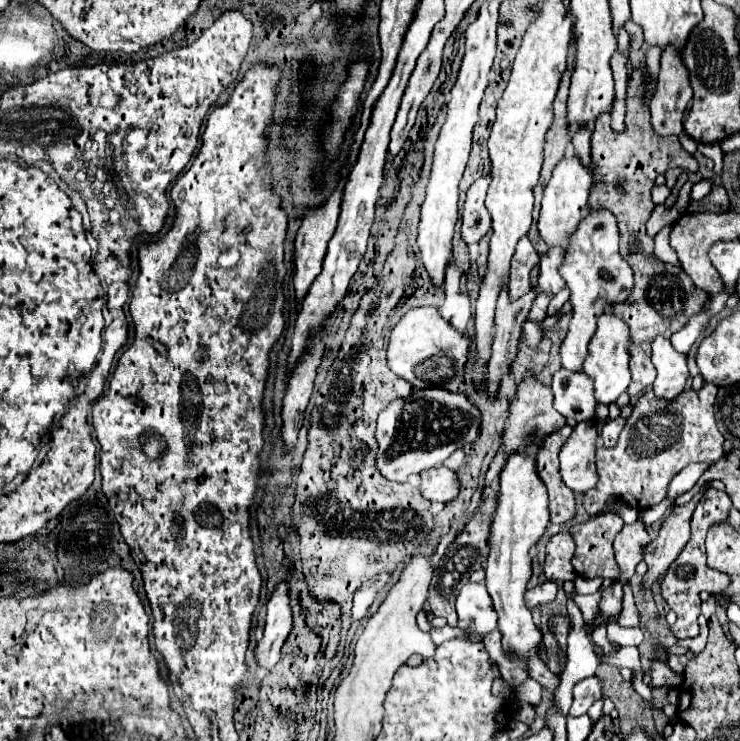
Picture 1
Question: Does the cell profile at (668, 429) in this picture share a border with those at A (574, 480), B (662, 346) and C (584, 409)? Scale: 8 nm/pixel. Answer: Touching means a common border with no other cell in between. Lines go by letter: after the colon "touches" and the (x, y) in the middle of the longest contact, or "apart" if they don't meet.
A: touches (596, 471)
B: touches (665, 397)
C: apart

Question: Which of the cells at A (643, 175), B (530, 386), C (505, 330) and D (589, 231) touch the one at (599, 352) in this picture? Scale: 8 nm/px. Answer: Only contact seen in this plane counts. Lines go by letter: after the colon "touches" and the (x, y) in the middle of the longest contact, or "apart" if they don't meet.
A: touches (631, 344)
B: apart
C: apart
D: touches (591, 337)

